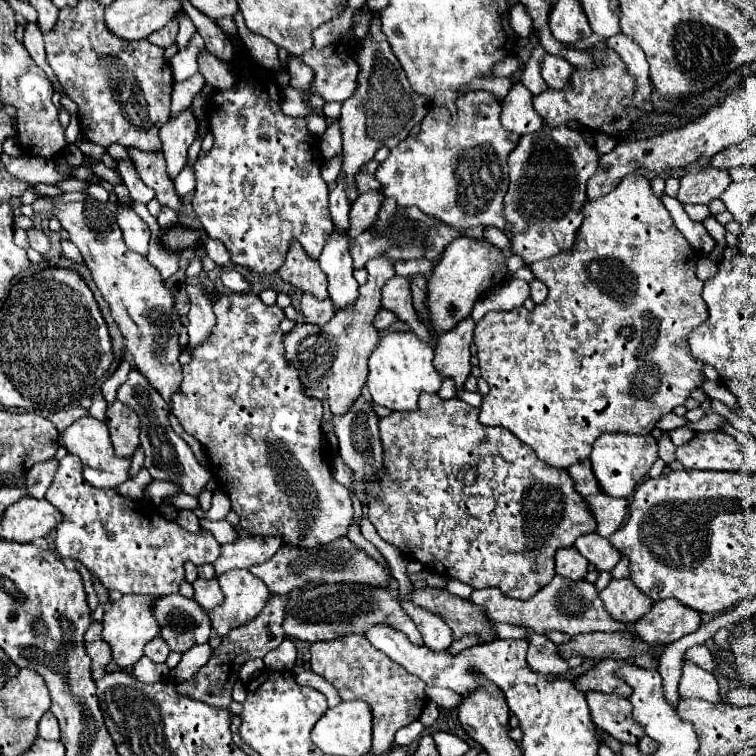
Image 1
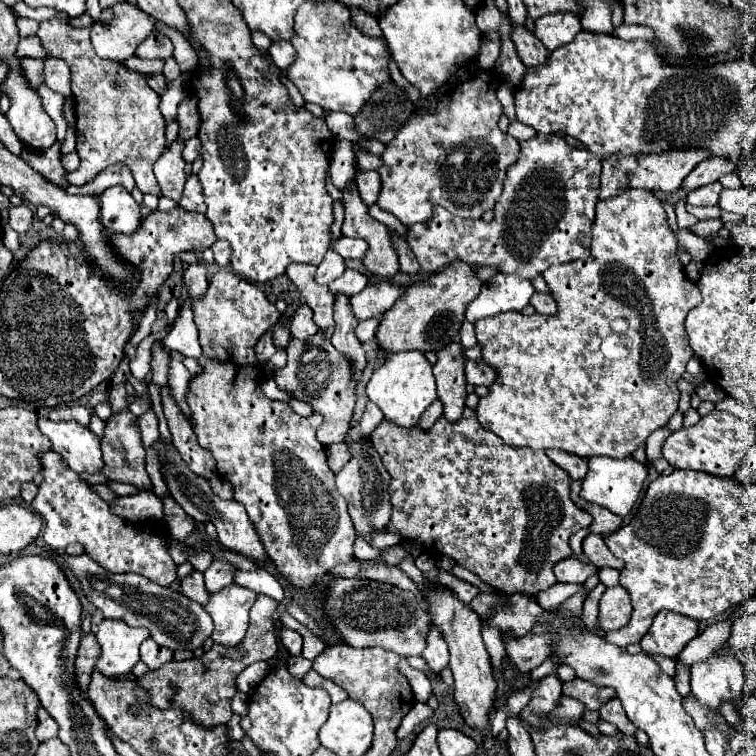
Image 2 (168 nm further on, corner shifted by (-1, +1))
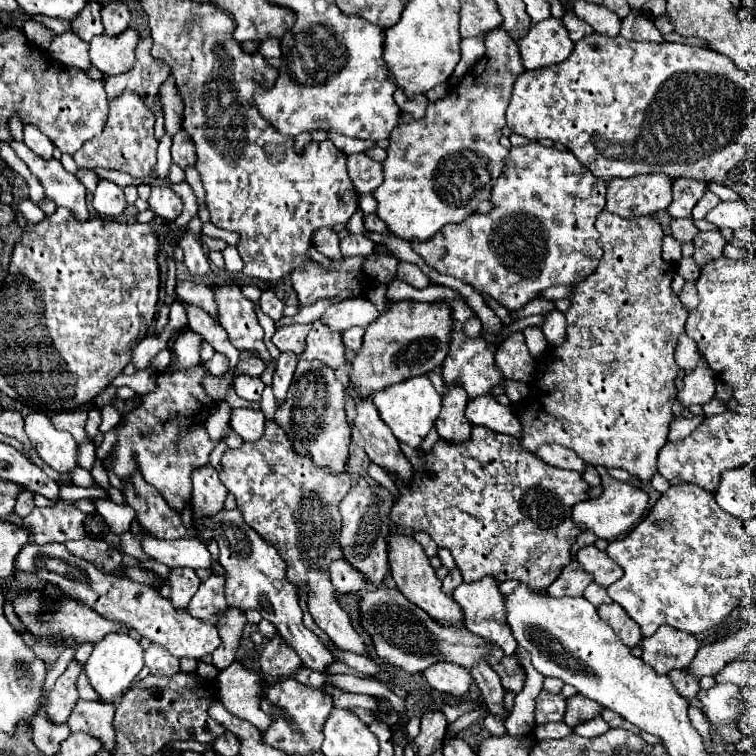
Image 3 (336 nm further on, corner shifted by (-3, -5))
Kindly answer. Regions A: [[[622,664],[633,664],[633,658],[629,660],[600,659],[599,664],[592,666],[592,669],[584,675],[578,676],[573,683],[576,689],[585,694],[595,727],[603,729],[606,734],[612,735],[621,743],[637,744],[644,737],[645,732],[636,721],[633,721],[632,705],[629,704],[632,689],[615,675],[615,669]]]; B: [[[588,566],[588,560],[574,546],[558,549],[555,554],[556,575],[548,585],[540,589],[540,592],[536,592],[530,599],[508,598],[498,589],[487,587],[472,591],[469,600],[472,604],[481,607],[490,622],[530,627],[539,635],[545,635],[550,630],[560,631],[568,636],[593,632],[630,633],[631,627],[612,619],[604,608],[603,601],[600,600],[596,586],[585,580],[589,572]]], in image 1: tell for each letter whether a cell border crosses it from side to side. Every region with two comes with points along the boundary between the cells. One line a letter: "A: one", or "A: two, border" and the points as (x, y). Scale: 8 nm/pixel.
A: two, border (585, 694), (588, 691), (598, 691), (619, 694), (628, 698)
B: two, border (556, 575), (559, 574), (566, 579), (584, 580)

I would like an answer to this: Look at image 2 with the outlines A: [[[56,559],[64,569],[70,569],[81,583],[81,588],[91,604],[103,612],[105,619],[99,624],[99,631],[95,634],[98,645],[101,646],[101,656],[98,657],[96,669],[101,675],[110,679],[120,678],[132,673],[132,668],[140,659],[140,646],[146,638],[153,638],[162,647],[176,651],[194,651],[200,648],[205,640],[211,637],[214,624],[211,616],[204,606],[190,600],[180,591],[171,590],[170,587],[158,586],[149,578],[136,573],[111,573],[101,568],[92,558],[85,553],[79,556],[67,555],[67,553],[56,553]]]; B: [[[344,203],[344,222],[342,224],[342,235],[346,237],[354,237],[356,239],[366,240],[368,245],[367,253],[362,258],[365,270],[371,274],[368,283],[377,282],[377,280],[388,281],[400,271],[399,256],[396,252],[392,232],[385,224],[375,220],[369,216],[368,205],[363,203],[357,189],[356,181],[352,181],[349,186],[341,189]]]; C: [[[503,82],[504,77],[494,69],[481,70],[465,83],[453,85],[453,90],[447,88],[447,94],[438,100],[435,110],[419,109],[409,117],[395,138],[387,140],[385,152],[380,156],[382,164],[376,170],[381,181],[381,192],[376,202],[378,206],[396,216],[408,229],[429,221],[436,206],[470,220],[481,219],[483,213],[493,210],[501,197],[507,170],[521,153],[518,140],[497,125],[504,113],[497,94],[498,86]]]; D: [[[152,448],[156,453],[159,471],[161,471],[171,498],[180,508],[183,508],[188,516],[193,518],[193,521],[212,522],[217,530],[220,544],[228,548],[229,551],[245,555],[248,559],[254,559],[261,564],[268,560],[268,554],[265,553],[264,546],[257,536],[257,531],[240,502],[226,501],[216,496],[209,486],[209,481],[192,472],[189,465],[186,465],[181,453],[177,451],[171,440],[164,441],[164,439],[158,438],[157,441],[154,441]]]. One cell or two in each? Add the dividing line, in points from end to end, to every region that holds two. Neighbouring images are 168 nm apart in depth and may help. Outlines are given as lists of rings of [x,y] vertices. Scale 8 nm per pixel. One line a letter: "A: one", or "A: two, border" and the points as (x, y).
A: two, border (105, 619), (122, 619), (130, 626), (144, 626), (148, 629), (150, 636)
B: one
C: one
D: one

